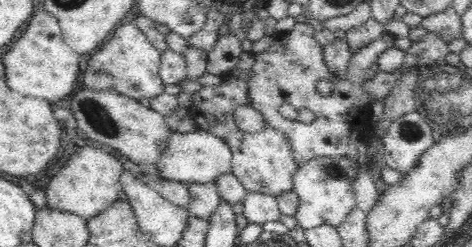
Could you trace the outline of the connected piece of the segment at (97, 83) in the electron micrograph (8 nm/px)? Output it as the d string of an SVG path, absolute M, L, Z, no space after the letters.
M127 20L112 33L111 39L92 52L83 75L84 86L91 90L115 90L119 94L135 100L153 99L164 91L164 83L159 75L162 53L149 42L135 21Z

